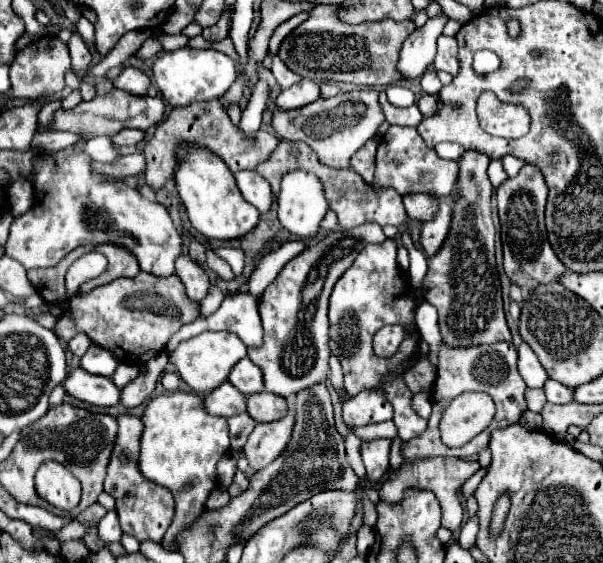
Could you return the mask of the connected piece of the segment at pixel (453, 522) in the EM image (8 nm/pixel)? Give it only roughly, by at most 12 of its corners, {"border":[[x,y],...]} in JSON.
{"border":[[421,457],[403,463],[381,487],[393,503],[407,487],[435,491],[443,527],[463,521],[461,485],[477,461]]}

